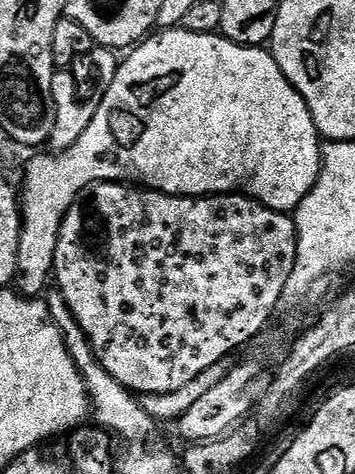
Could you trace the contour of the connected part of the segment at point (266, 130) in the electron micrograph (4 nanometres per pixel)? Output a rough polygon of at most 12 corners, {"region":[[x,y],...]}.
{"region":[[163,29],[35,153],[20,295],[94,183],[294,212],[323,161],[270,50]]}

